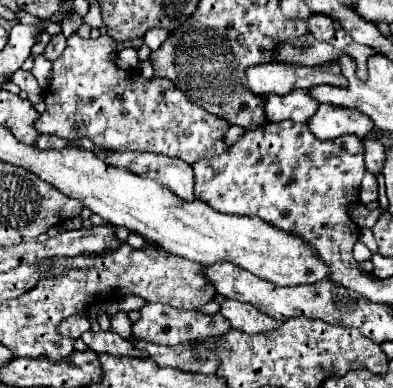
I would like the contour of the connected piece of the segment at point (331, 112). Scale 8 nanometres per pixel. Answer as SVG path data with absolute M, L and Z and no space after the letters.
M320 105L316 115L308 121L308 127L316 135L316 139L322 141L336 139L348 133L354 133L360 139L364 139L374 129L374 123L364 113L350 107L346 109L346 107Z

